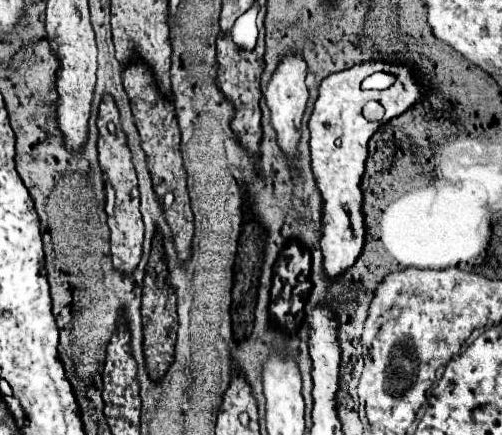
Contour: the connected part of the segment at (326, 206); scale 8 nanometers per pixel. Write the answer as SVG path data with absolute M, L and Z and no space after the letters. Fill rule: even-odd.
M360 63L352 69L332 73L320 85L320 95L316 99L314 111L310 115L310 159L316 187L322 195L322 237L320 249L324 257L324 275L334 283L340 275L344 275L360 257L364 247L364 213L362 213L362 189L360 181L364 175L364 161L368 157L368 139L372 133L390 117L396 117L410 109L424 97L424 87L412 77L412 69L408 65L390 65L390 63ZM388 71L396 77L396 81L384 91L362 91L360 83L376 73ZM368 101L378 101L384 107L384 115L380 121L364 119L364 105ZM348 205L350 215L342 209Z

